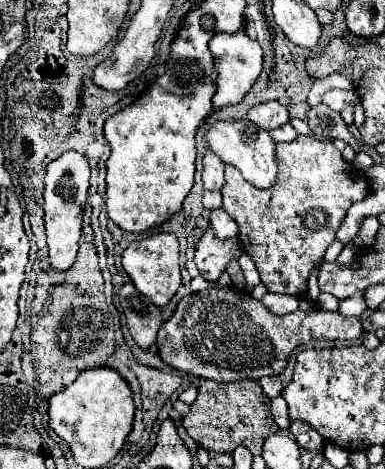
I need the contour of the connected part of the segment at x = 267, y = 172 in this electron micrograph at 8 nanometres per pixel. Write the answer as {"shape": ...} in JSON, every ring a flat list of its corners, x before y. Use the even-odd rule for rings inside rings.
{"shape":[[226,120,216,122,206,132,206,142,214,154,218,154,226,164,234,164,242,176,256,188,270,188,276,184,278,174,278,162,276,162,276,142,270,138,270,134,258,126,254,126,248,120]]}

